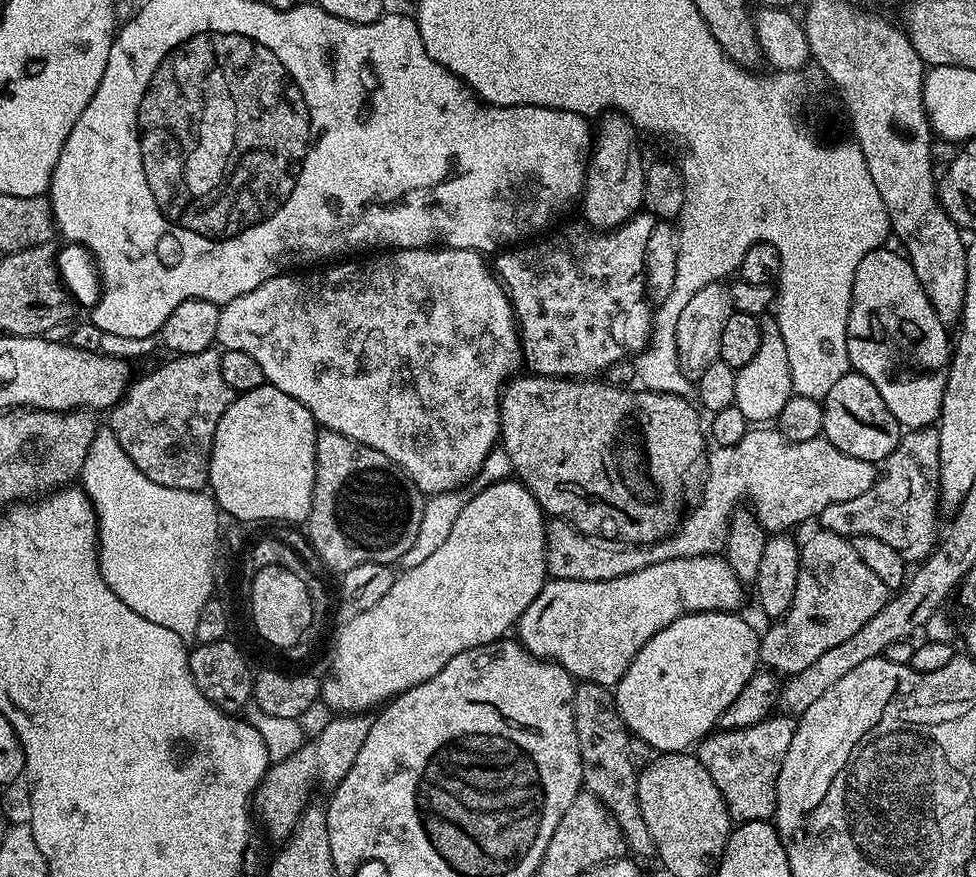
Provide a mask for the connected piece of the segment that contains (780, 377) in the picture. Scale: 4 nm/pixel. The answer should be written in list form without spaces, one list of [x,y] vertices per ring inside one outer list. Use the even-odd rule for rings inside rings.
[[[768,314],[760,320],[762,330],[762,346],[754,353],[754,359],[746,362],[746,366],[736,369],[734,382],[735,405],[753,425],[764,426],[775,421],[782,414],[782,406],[794,393],[790,378],[790,358],[786,358],[786,342],[782,338],[782,330],[778,326],[775,315]]]

